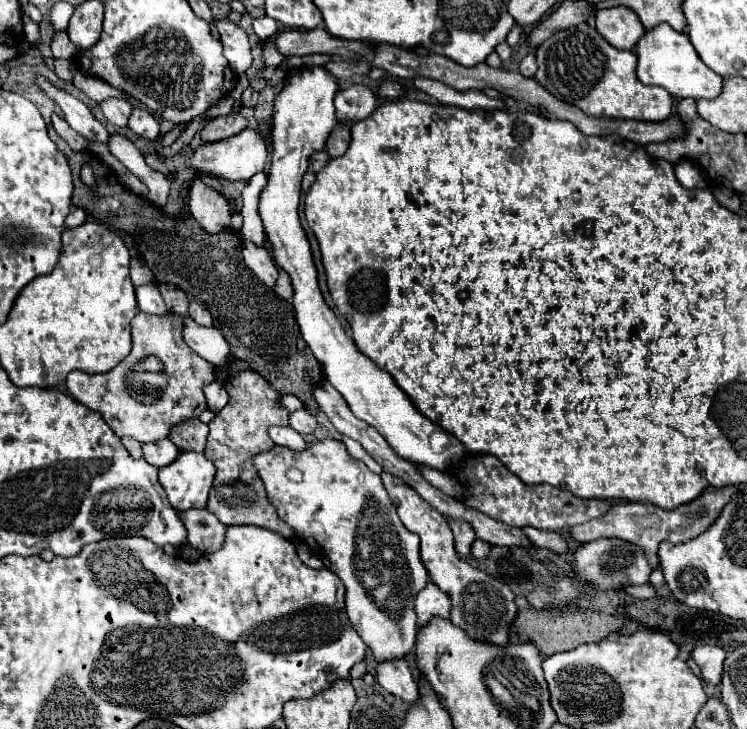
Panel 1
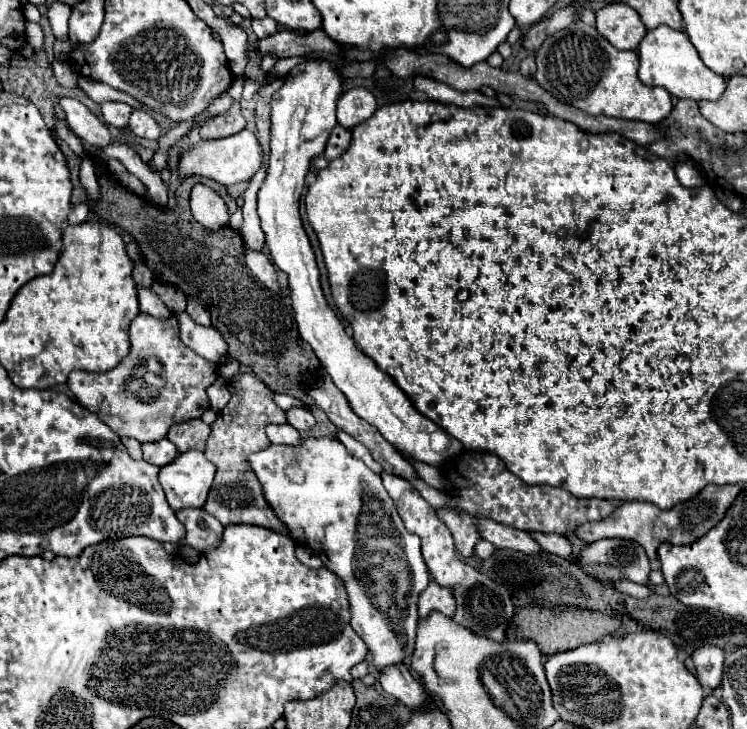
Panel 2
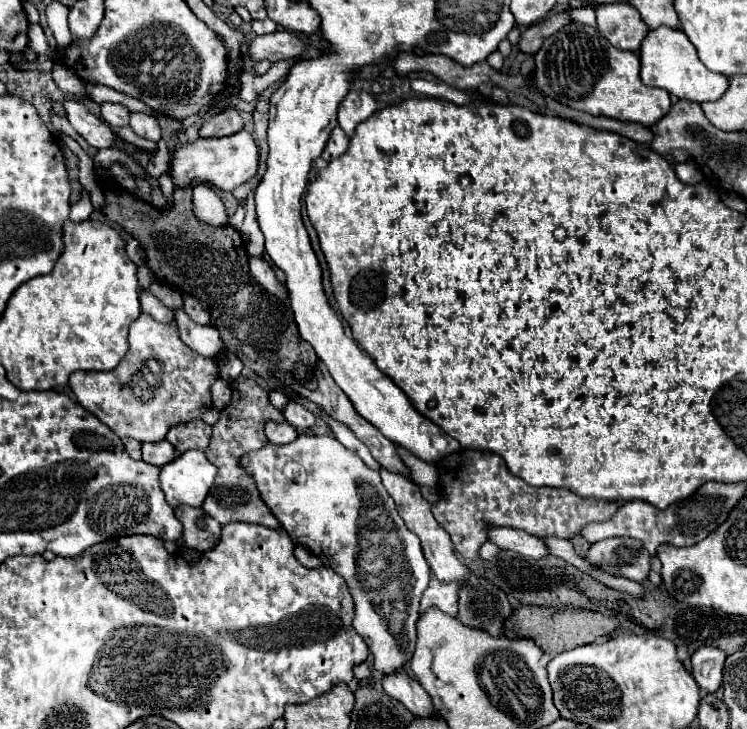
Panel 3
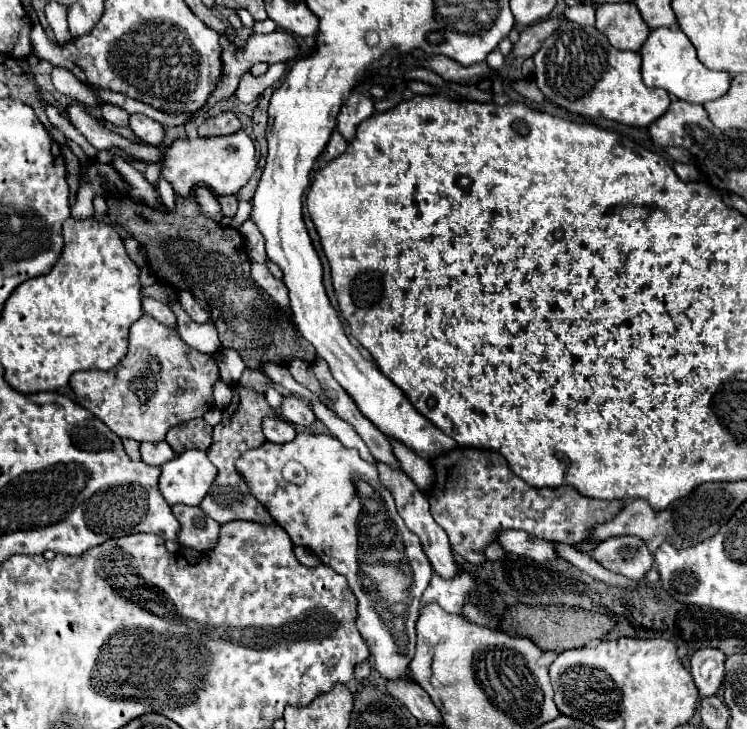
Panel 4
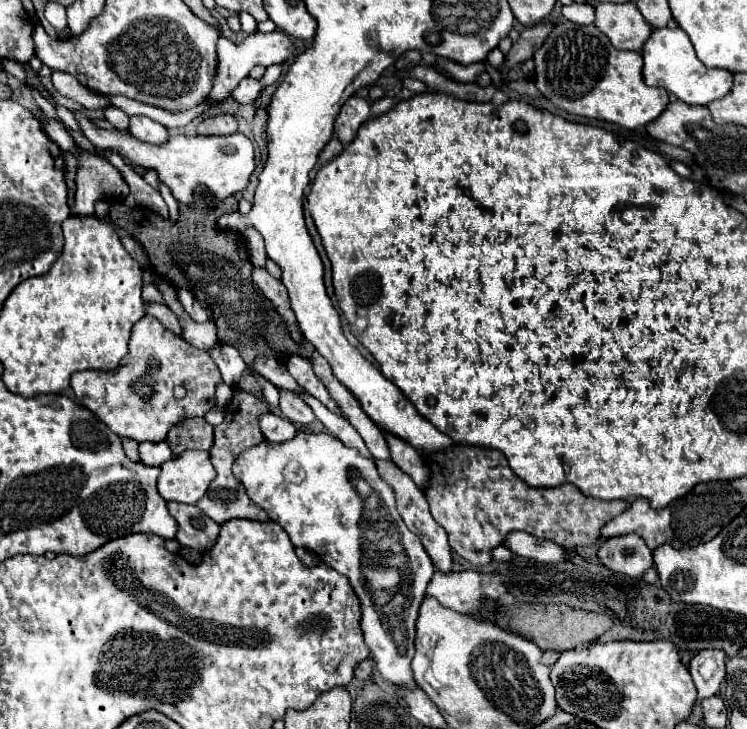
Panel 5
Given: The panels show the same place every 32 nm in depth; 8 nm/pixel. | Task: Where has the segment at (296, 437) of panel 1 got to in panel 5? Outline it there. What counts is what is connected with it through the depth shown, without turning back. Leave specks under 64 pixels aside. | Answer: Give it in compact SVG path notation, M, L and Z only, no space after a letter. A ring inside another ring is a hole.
M272 412L260 414L258 424L260 424L264 438L270 442L284 442L284 440L290 440L296 436L296 424L278 414L272 414Z

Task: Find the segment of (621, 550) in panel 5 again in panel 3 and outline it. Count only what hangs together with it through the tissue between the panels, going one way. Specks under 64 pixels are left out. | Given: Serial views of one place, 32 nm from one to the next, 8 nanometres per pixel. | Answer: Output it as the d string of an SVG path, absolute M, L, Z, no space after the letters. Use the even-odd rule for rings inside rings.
M608 538L596 542L588 550L588 560L610 574L618 574L636 582L644 582L650 572L650 554L644 544L634 538Z

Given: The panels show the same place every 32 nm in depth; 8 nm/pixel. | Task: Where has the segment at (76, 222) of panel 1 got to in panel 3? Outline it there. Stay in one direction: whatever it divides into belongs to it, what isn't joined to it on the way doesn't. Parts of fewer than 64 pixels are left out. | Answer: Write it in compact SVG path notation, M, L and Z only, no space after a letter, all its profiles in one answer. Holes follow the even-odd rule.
M82 188L82 194L80 194L80 200L72 206L72 212L70 212L70 220L76 220L76 222L82 222L82 220L88 220L88 216L92 214L92 202L90 202L90 194L86 188Z

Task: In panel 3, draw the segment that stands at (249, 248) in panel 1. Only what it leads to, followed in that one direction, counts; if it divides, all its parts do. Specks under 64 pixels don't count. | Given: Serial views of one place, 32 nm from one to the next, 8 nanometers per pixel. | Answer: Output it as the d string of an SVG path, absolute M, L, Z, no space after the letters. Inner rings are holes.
M250 258L250 272L254 276L254 280L264 288L268 290L270 294L274 294L278 300L286 302L288 298L288 290L284 284L280 284L270 268L270 264L264 260L264 258Z

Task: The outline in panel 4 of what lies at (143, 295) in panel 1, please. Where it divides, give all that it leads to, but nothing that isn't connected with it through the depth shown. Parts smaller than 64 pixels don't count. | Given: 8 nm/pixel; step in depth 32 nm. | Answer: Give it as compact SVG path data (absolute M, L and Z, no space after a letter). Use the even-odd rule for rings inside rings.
M144 298L144 300L142 300L142 306L144 306L144 312L146 312L146 314L154 316L154 318L156 318L158 322L162 322L164 326L168 326L168 328L178 328L176 316L174 316L174 312L172 312L166 304L162 304L162 302L154 300L154 298Z

